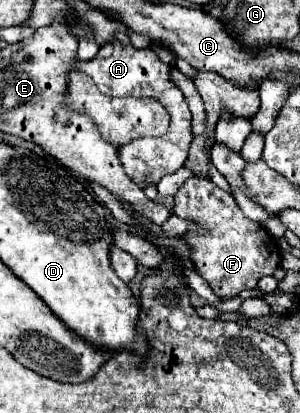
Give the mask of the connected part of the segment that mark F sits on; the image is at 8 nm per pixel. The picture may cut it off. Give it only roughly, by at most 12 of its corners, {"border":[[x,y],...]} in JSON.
{"border":[[188,179],[172,211],[190,221],[194,269],[216,297],[280,266],[262,225],[210,179]]}

